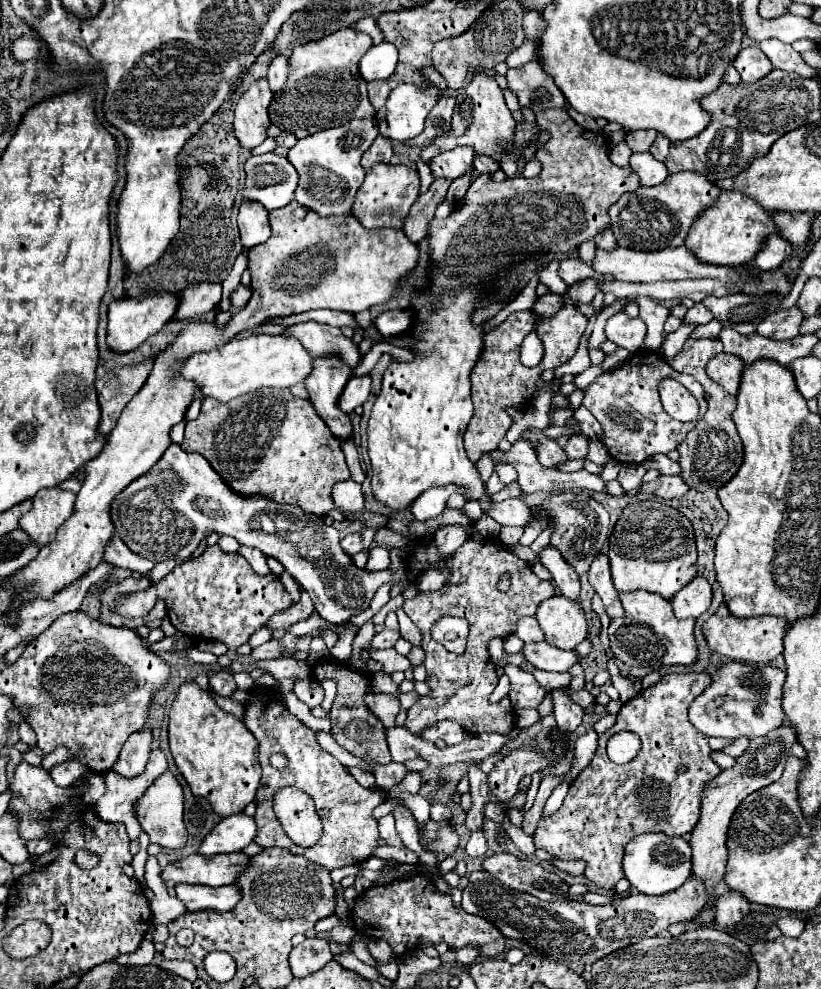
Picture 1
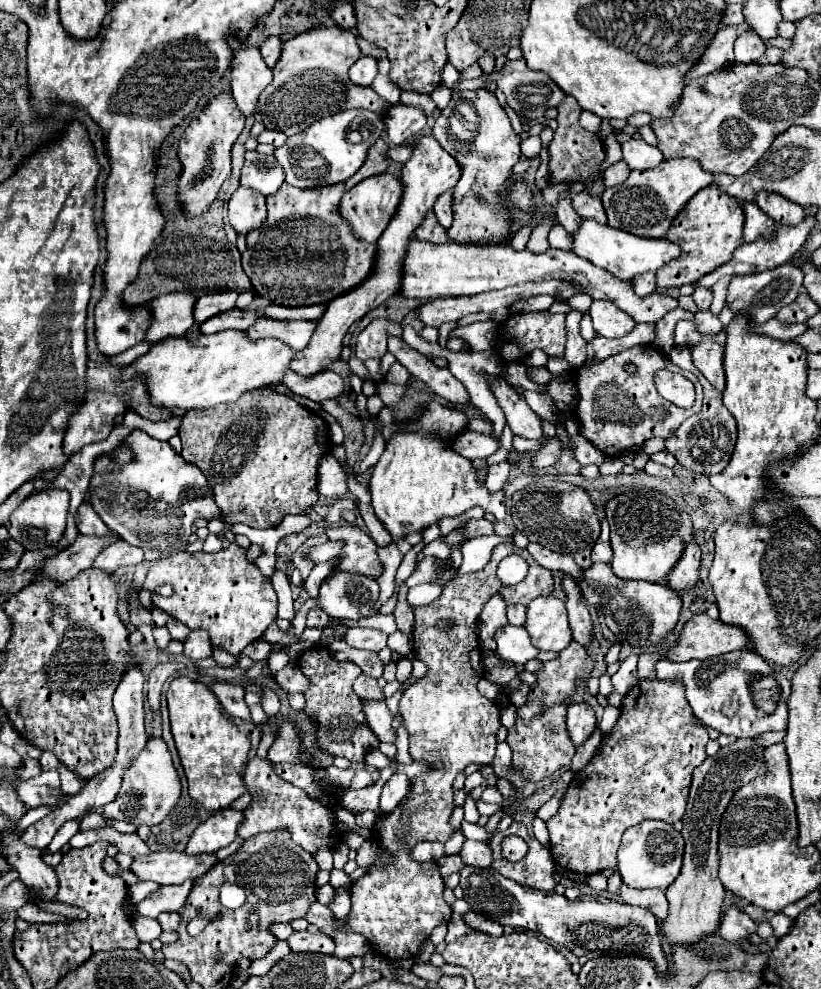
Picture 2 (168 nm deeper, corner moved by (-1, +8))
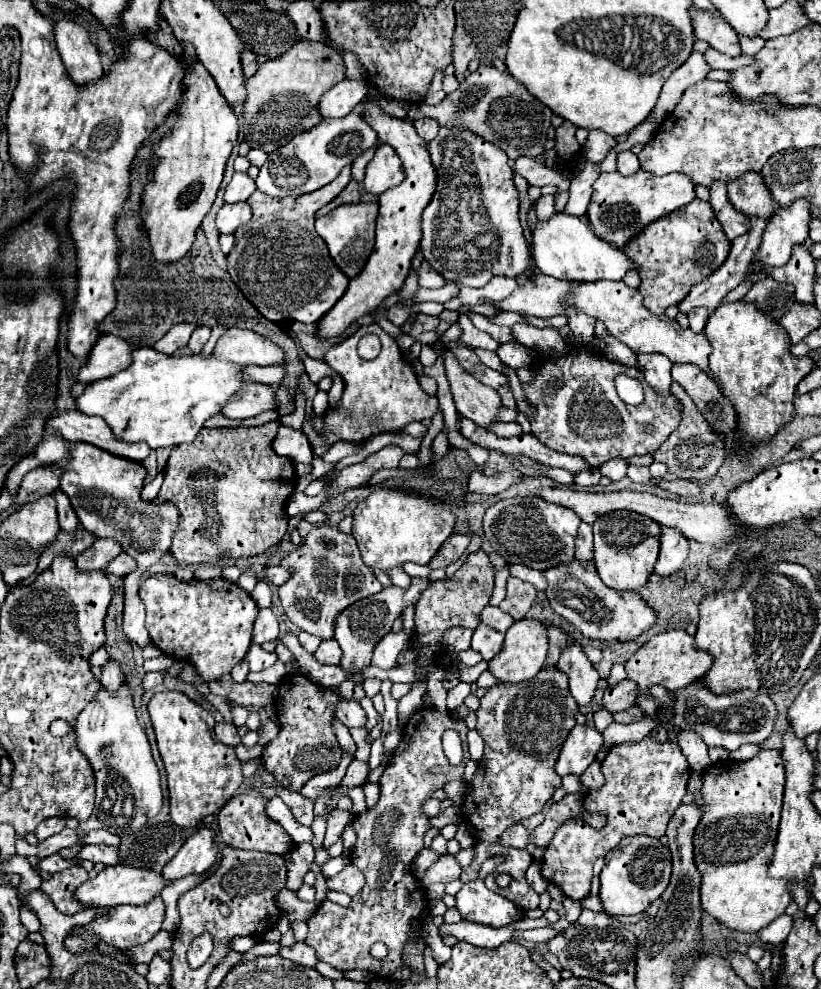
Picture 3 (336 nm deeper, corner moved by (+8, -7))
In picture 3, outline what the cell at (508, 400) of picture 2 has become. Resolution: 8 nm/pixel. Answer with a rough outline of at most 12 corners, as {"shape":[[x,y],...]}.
{"shape":[[449,348],[443,358],[457,410],[495,424],[499,394],[465,372]]}

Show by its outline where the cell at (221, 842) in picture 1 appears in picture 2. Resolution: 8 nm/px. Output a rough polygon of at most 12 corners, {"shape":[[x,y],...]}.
{"shape":[[214,813],[192,833],[188,855],[216,853],[238,837],[244,813]]}

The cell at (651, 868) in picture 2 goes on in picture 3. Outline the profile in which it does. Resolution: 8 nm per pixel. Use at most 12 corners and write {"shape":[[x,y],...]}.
{"shape":[[631,836],[605,856],[609,916],[643,912],[665,892],[671,852]]}

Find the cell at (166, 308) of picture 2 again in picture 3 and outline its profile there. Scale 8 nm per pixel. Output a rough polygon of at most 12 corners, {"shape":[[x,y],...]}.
{"shape":[[103,334],[77,382],[109,378],[131,364],[131,346]]}

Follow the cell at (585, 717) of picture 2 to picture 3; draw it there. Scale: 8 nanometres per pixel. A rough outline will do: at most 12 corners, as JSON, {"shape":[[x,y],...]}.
{"shape":[[575,726],[555,770],[581,776],[603,746],[591,726]]}

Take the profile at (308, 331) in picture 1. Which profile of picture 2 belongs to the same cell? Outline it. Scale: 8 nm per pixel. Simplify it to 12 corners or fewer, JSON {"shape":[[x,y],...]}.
{"shape":[[258,319],[250,339],[276,337],[302,351],[316,321]]}

